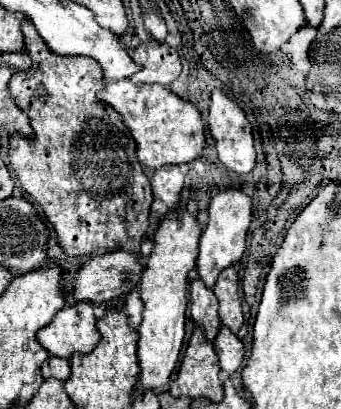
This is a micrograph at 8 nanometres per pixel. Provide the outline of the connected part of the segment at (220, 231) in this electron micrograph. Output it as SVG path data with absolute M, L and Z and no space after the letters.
M228 189L212 197L210 207L208 207L208 225L200 237L200 255L198 255L198 265L196 265L198 277L204 281L208 289L214 287L216 277L222 269L242 259L244 249L246 249L244 243L246 243L250 221L252 221L252 201L246 193Z

